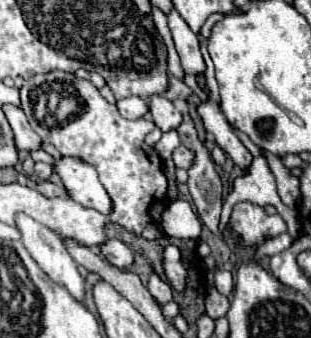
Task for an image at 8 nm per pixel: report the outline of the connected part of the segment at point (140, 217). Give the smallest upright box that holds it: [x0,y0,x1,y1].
[27,80,167,234]

